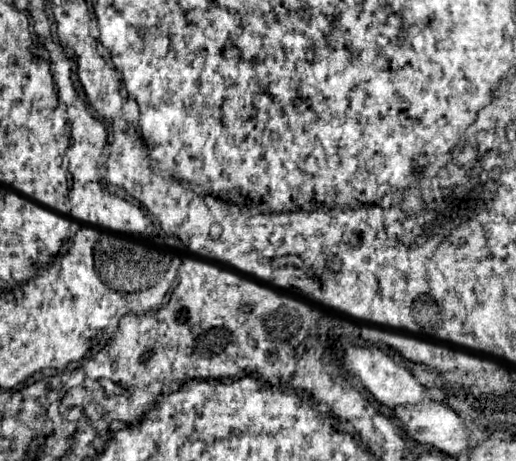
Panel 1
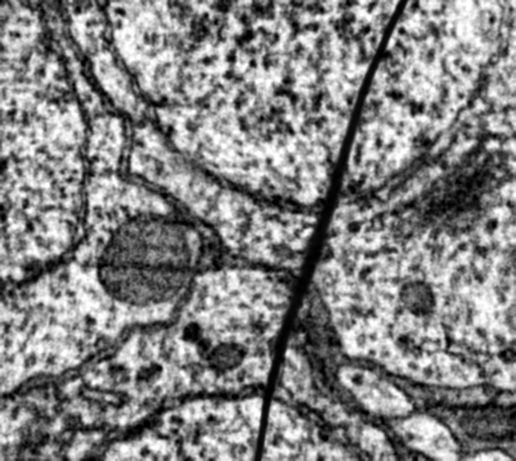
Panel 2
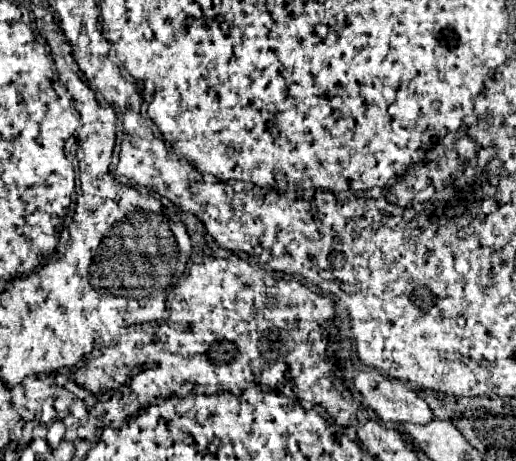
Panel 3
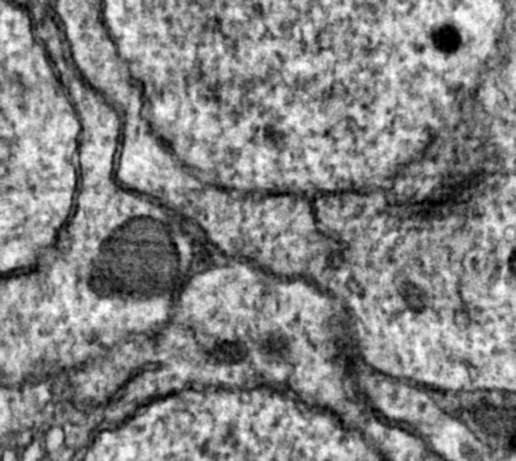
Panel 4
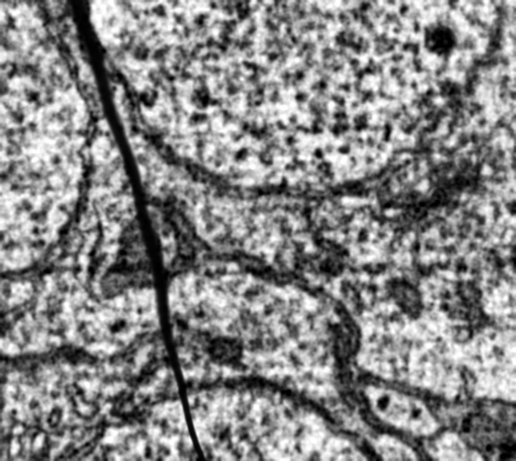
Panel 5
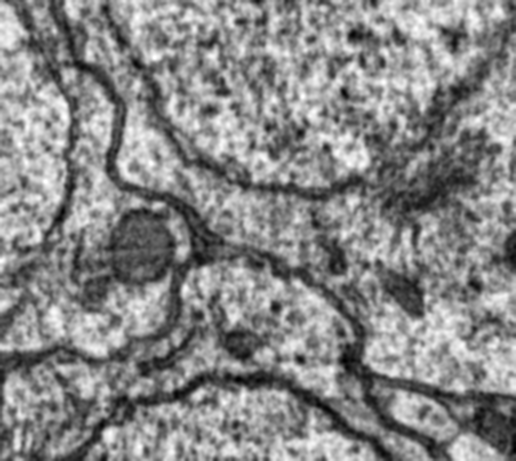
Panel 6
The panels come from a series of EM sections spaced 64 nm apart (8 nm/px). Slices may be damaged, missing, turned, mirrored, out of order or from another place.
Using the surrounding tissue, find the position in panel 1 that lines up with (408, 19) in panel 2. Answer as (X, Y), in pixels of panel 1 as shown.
(420, 36)

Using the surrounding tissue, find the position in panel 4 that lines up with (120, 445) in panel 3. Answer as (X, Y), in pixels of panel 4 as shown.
(118, 447)

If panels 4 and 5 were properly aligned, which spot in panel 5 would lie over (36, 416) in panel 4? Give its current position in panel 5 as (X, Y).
(44, 407)

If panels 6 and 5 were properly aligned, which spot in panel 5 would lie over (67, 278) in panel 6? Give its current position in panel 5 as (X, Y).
(84, 273)

